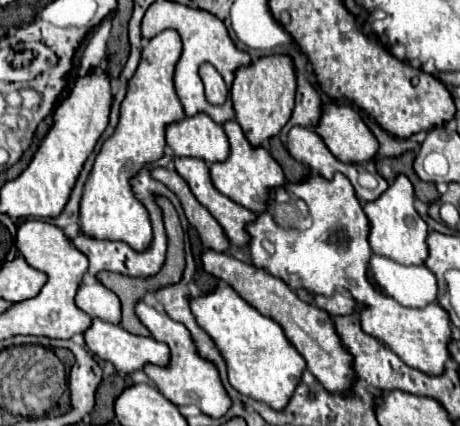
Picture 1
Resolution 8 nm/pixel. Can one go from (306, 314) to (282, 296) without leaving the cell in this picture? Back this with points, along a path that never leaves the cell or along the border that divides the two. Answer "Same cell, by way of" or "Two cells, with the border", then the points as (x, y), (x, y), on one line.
Same cell, by way of (295, 303)

